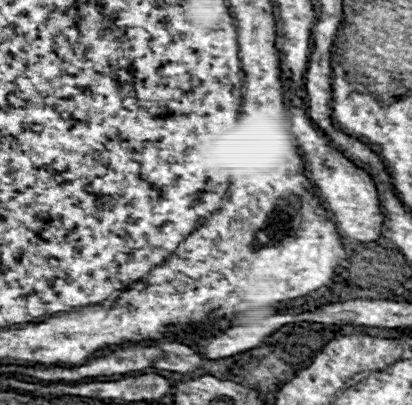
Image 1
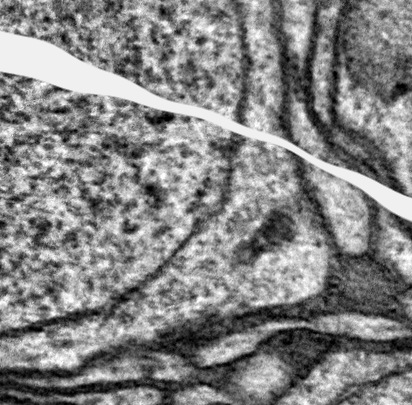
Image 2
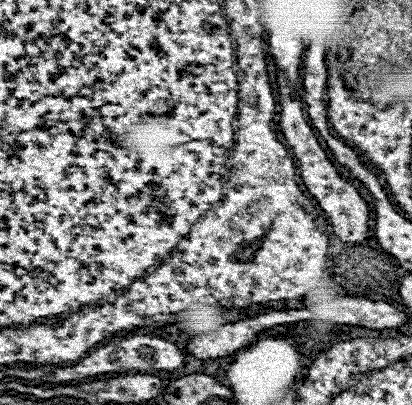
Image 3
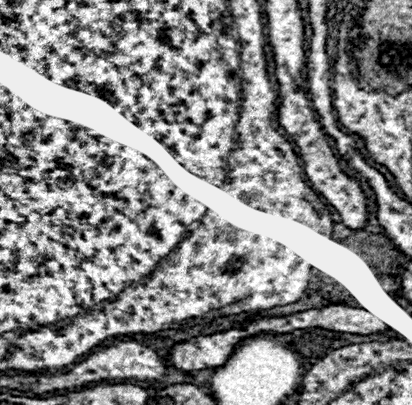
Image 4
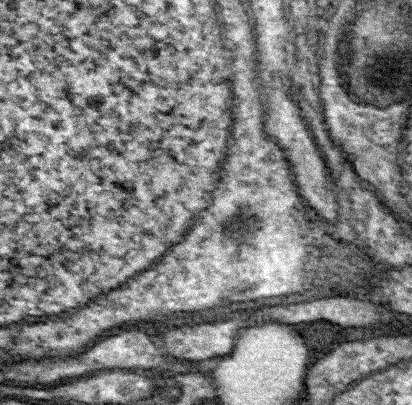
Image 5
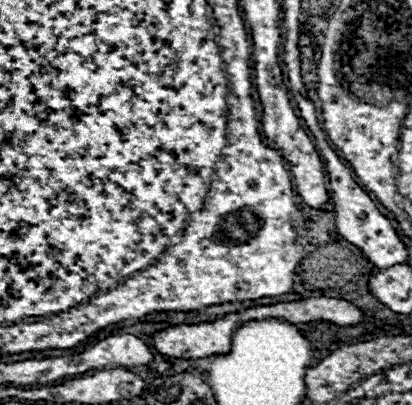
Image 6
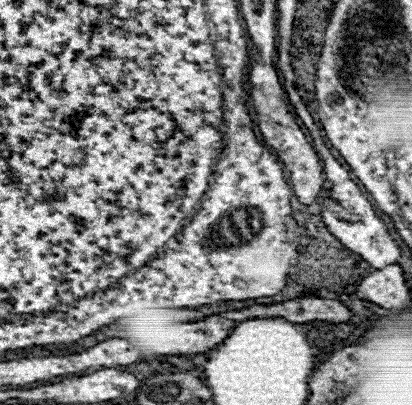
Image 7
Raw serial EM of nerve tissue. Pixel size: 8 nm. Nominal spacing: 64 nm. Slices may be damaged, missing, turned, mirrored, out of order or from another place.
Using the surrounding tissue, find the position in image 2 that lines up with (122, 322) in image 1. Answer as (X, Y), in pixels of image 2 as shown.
(118, 332)

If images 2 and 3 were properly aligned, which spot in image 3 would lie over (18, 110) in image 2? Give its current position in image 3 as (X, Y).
(24, 95)

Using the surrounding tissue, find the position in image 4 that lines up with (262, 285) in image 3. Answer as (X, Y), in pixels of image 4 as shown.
(254, 295)

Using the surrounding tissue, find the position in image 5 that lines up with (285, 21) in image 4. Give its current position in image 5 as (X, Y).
(279, 29)

